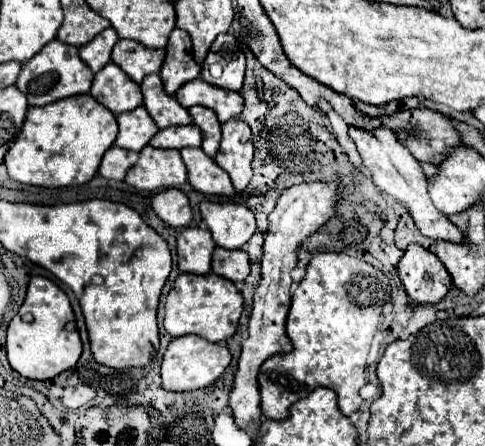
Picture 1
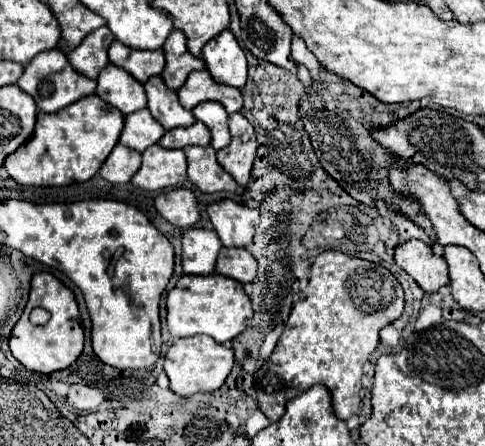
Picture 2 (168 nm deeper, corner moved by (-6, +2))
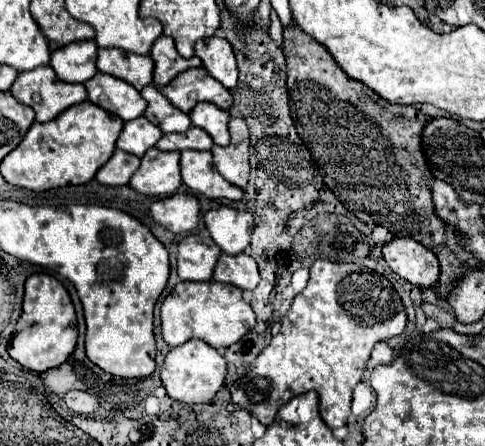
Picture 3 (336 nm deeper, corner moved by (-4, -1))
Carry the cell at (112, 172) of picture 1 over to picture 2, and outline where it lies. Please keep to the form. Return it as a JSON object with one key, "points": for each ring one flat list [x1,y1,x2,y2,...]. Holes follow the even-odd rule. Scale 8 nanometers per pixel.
{"points":[[118,143,100,167,100,175,110,183,128,183,132,175,140,169,140,163,142,155,138,151,132,151]]}

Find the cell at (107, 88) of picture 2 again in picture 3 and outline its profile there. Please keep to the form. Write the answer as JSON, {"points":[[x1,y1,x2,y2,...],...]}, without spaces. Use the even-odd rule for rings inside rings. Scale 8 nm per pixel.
{"points":[[96,72,90,80,84,82,84,86,92,104,106,108,122,120,134,120,146,110,146,100,142,100,140,92,114,76]]}

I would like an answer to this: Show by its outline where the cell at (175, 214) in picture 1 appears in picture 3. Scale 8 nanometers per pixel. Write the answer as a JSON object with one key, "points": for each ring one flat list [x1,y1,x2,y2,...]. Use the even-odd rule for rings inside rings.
{"points":[[172,194,150,206,152,218,174,234,186,234,198,226,200,206,192,194]]}

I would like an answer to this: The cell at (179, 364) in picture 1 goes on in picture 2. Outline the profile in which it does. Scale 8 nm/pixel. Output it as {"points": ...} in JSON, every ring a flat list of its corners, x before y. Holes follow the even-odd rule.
{"points":[[186,337,178,339,166,353,164,371,170,379,170,389,178,395,194,395,200,391,216,391,226,381,234,365,234,351,212,337]]}

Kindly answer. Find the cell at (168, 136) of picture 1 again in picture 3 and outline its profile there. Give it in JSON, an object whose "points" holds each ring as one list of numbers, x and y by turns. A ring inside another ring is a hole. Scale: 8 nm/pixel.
{"points":[[190,126,182,134,164,134,158,140,156,148,158,150,210,150,212,144,214,142,208,132,204,132,202,128]]}

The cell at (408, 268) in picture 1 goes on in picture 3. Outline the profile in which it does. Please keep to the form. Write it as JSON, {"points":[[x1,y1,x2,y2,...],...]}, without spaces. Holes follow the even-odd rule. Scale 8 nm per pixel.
{"points":[[394,238,382,246,382,256,394,274,414,286,430,288,438,282,440,266,428,248,410,238]]}

